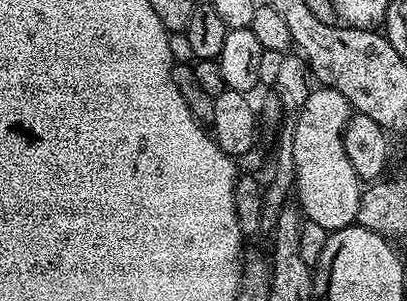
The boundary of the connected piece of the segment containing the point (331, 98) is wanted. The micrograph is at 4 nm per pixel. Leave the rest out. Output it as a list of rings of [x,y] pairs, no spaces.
[[[317,87],[314,88],[307,95],[306,102],[303,103],[301,109],[297,112],[297,122],[295,123],[294,129],[294,159],[295,159],[295,197],[297,195],[296,204],[299,206],[300,212],[303,214],[305,221],[314,221],[319,223],[319,227],[323,227],[327,231],[332,231],[335,229],[342,229],[348,225],[354,224],[356,222],[357,216],[359,215],[359,199],[361,198],[361,190],[363,188],[363,182],[360,177],[358,177],[355,167],[351,167],[351,159],[347,157],[347,151],[343,145],[343,135],[345,134],[345,128],[349,122],[351,116],[351,106],[347,99],[334,89],[328,87]]]

